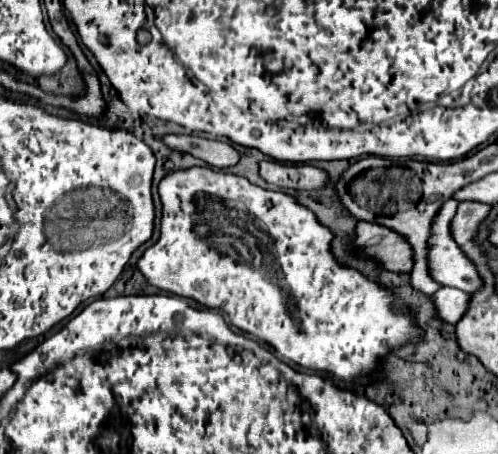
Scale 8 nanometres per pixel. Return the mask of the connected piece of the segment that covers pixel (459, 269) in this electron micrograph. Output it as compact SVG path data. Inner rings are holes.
M450 198L442 204L434 218L434 236L430 236L430 274L444 286L460 288L464 292L476 292L482 288L482 278L474 262L454 242L450 222L458 208L458 200Z

